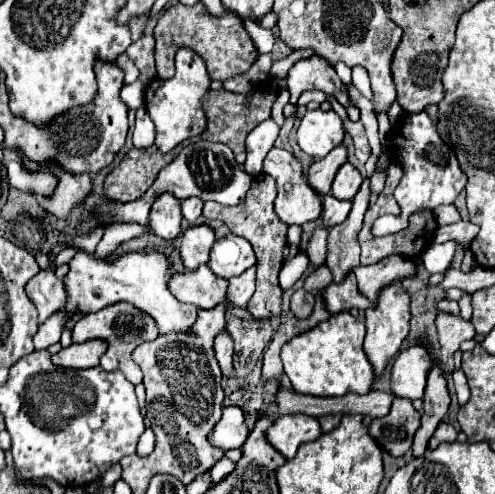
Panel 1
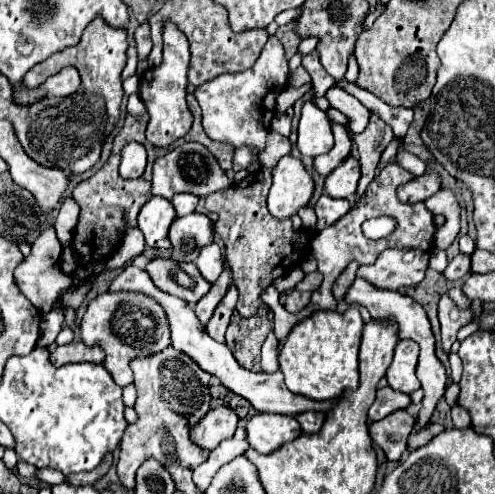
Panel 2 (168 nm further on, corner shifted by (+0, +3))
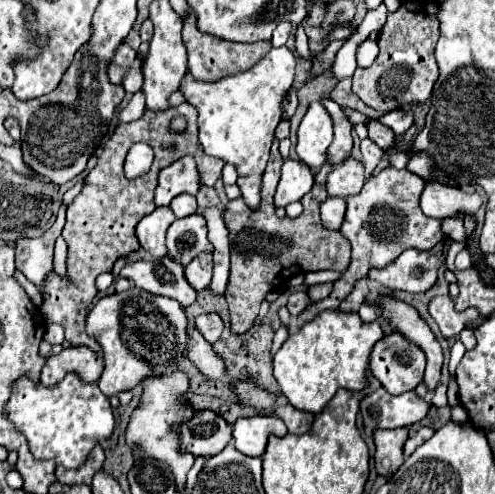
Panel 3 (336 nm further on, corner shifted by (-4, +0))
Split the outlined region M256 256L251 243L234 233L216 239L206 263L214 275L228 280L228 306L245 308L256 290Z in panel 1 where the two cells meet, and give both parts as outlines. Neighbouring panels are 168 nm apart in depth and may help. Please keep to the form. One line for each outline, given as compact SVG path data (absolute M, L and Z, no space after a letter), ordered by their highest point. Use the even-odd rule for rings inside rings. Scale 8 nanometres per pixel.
M228 233L225 237L216 239L206 264L214 275L228 280L241 275L246 269L256 265L256 262L251 243L234 233Z
M253 265L241 275L228 279L227 305L229 307L246 307L256 290L256 274L257 267Z

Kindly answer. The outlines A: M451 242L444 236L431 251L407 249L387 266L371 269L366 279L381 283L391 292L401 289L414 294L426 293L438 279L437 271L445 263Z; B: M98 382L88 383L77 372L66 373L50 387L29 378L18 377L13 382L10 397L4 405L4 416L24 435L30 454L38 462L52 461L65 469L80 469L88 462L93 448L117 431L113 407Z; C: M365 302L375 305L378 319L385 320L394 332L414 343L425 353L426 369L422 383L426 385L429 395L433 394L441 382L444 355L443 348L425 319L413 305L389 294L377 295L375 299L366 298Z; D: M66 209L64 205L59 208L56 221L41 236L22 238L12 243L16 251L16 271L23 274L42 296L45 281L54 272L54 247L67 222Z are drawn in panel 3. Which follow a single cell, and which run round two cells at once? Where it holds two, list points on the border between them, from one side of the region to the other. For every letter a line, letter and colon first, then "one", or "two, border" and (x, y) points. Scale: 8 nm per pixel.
A: one
B: one
C: one
D: one

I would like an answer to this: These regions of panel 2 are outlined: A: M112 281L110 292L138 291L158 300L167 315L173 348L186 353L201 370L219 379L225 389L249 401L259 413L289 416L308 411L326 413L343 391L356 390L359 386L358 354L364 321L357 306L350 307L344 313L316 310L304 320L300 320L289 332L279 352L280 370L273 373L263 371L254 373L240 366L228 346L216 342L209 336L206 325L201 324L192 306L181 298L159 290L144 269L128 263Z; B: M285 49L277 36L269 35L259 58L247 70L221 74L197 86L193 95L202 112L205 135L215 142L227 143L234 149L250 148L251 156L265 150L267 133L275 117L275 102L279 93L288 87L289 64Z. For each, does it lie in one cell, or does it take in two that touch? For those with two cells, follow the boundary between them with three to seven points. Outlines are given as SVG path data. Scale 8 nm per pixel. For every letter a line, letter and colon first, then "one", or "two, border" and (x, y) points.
A: two, border (280, 370), (284, 385), (293, 393), (310, 399), (330, 400), (332, 402)
B: one

